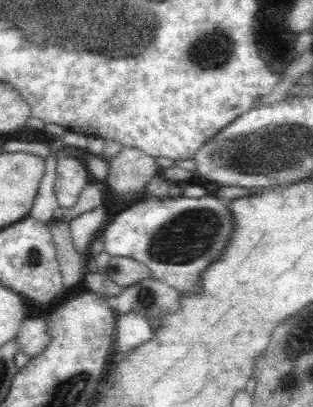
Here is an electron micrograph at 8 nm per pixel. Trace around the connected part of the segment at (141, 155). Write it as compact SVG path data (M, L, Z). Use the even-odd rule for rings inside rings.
M122 146L117 155L107 160L109 171L104 182L115 199L135 201L146 183L162 171L154 157L134 147Z

